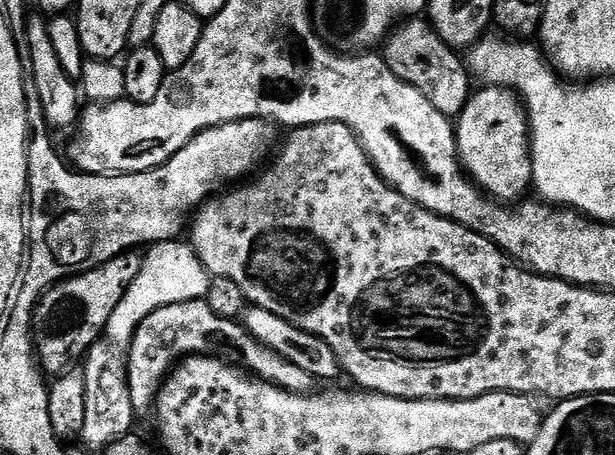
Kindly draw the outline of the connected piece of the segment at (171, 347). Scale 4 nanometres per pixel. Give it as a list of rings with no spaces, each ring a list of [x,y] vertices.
[[[206,300],[176,302],[143,318],[127,349],[127,390],[131,390],[131,406],[138,417],[145,416],[148,412],[150,415],[154,411],[161,385],[186,356],[216,356],[218,360],[235,364],[254,377],[288,392],[309,394],[315,388],[311,374],[307,374],[293,362],[287,362],[265,344],[258,343],[242,323],[219,318],[219,314],[211,310]]]

